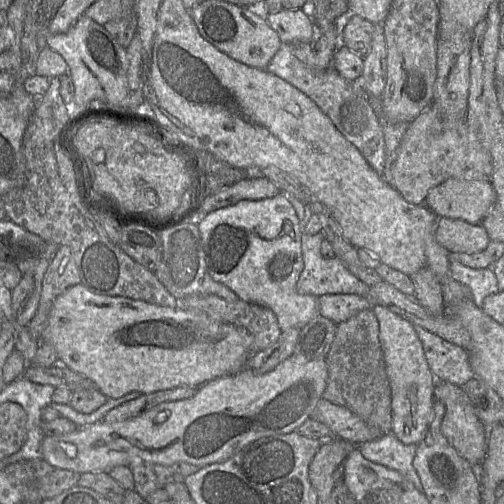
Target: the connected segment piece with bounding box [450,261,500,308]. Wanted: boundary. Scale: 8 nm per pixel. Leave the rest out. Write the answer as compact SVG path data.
M451 261L450 273L455 280L468 287L474 303L480 308L485 297L500 292L497 277L491 268L473 269Z

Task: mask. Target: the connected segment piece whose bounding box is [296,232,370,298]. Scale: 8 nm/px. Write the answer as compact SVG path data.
M302 234L304 267L296 283L300 294L317 298L325 294L367 296L370 286L355 277L338 257L324 259L320 253L324 234Z

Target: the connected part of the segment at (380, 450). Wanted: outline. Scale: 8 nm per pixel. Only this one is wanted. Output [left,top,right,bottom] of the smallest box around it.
[355,432,423,492]

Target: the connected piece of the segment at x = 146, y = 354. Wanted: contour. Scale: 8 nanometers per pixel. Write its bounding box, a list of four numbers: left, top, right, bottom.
[42,283,252,399]

